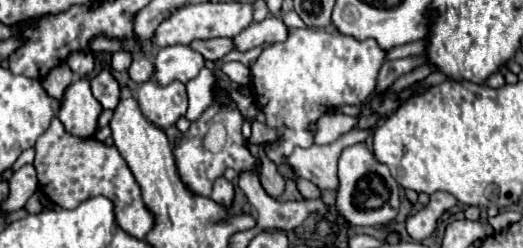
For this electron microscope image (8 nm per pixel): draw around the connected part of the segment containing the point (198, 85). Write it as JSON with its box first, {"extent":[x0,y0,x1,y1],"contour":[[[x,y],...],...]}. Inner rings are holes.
{"extent":[186,67,216,121],"contour":[[[204,67],[196,79],[186,83],[186,89],[188,89],[188,111],[186,111],[186,117],[190,121],[196,121],[212,105],[214,79],[216,79],[214,71]]]}

